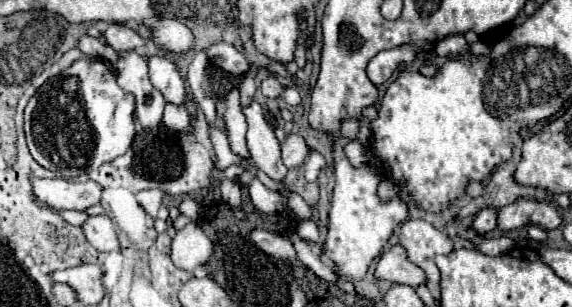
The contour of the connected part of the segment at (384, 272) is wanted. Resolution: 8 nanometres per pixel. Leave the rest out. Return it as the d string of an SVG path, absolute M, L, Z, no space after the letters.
M392 246L386 254L382 254L376 264L376 278L394 284L408 284L414 288L426 284L426 272L422 272L422 268L408 260L406 250L402 246Z

